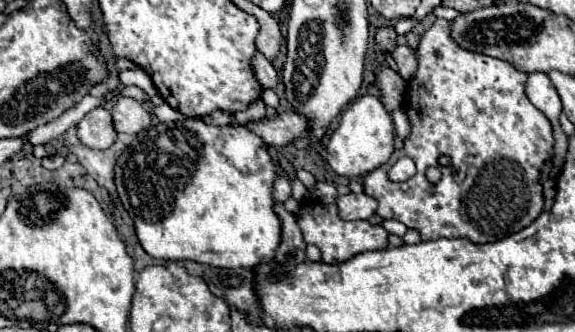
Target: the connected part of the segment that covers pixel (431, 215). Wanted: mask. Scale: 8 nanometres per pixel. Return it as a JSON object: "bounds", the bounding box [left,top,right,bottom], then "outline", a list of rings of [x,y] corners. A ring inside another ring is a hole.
{"bounds":[362,19,554,243],"outline":[[[436,19],[434,25],[422,35],[416,49],[416,59],[418,71],[408,79],[404,93],[404,109],[408,113],[412,131],[408,139],[404,139],[402,151],[396,151],[392,161],[368,173],[364,177],[366,183],[362,183],[364,193],[378,201],[376,213],[382,219],[396,219],[408,229],[418,231],[422,241],[446,237],[468,239],[472,243],[492,243],[528,227],[542,213],[544,197],[540,169],[552,157],[554,145],[550,121],[524,95],[528,75],[514,69],[506,61],[458,49],[458,45],[450,41],[450,23],[446,19]],[[442,153],[452,159],[452,165],[440,167],[442,179],[436,185],[430,185],[426,179],[426,169],[430,165],[438,167],[438,157]],[[404,155],[414,159],[416,175],[404,183],[394,183],[388,179],[388,169]]]}

